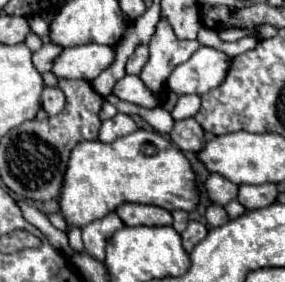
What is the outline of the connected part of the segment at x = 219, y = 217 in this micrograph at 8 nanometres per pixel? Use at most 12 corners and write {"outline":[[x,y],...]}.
{"outline":[[222,206],[206,210],[208,226],[226,224],[230,218]]}

